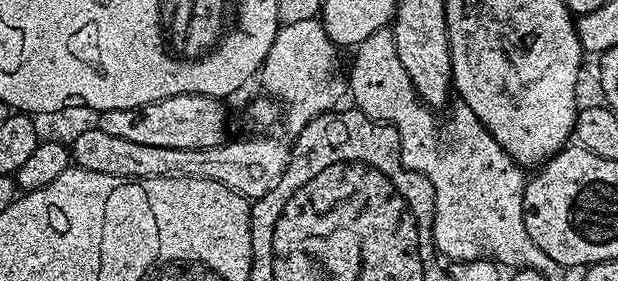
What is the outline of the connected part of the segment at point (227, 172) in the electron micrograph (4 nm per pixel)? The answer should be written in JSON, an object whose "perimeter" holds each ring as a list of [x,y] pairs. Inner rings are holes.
{"perimeter":[[[89,125],[71,142],[74,164],[91,173],[107,173],[124,179],[154,179],[155,177],[199,177],[219,181],[250,201],[261,199],[281,180],[289,164],[290,148],[277,137],[272,139],[237,139],[207,149],[167,149],[167,145],[138,145],[120,137],[103,133],[96,125]]]}

